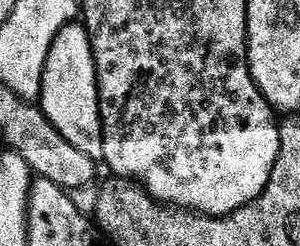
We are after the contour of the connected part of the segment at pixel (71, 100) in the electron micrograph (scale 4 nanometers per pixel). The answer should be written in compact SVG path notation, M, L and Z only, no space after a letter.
M91 48L87 49L87 67L79 67L79 75L75 75L75 79L55 79L55 71L51 71L51 75L42 72L37 97L40 97L37 99L40 111L63 140L91 159L102 160L103 124L100 121L98 83Z

